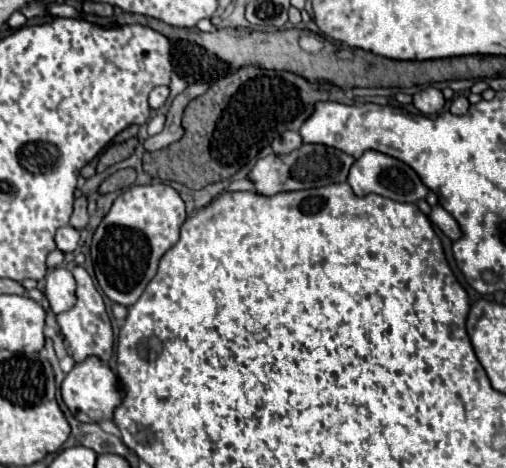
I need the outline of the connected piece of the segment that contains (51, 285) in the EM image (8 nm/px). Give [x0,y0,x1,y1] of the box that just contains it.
[45,266,75,314]

